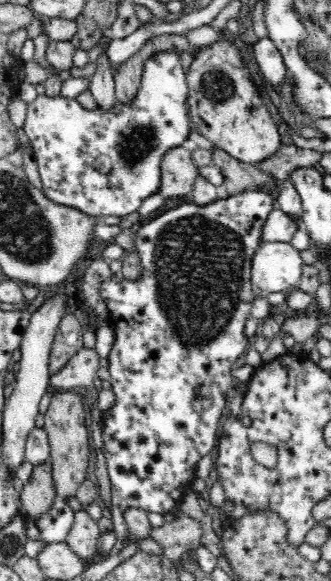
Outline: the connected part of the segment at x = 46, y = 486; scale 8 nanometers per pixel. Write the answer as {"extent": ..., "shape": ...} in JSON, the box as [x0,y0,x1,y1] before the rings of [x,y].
{"extent":[20,461,57,517],"shape":[[[50,461],[32,466],[30,479],[23,483],[20,499],[23,514],[40,517],[49,512],[57,498]]]}

